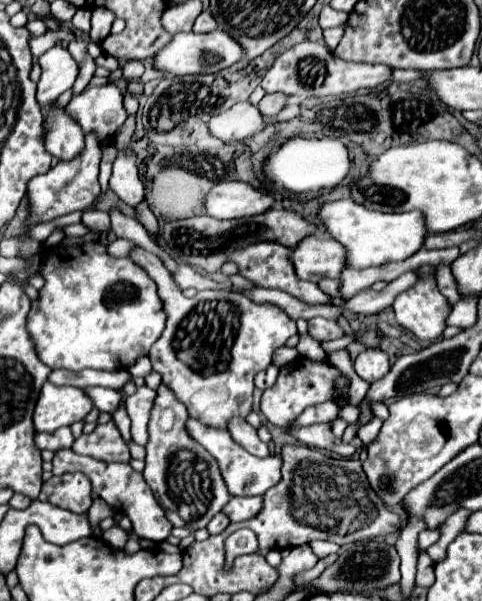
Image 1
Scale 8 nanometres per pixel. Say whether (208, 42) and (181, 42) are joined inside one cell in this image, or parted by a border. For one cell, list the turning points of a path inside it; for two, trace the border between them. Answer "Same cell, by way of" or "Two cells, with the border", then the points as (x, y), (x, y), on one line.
Same cell, by way of (195, 43)

